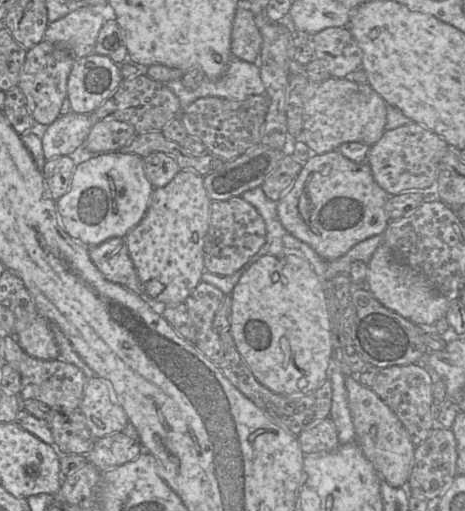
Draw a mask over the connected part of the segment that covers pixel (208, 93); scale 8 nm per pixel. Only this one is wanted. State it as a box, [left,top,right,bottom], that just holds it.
[165,57,265,110]

